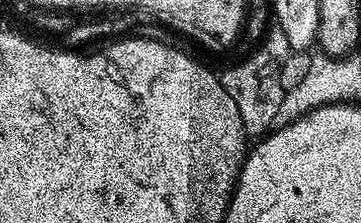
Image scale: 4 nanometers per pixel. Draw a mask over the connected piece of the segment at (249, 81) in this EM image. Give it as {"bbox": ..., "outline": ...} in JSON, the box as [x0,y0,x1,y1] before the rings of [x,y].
{"bbox":[219,29,290,137],"outline":[[[272,29],[265,34],[260,47],[253,55],[245,57],[241,63],[228,67],[219,72],[220,84],[230,93],[234,105],[238,105],[238,117],[242,117],[245,136],[260,137],[269,130],[282,103],[285,89],[280,80],[280,67],[290,54],[286,37],[278,29]]]}

